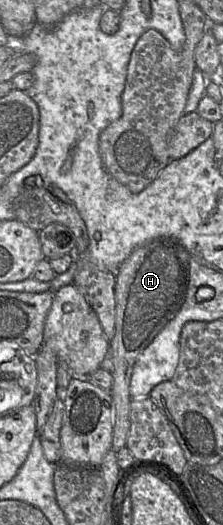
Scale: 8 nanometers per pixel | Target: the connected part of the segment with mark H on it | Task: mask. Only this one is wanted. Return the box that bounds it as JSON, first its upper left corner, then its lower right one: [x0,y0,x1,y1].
[110,237,190,452]

